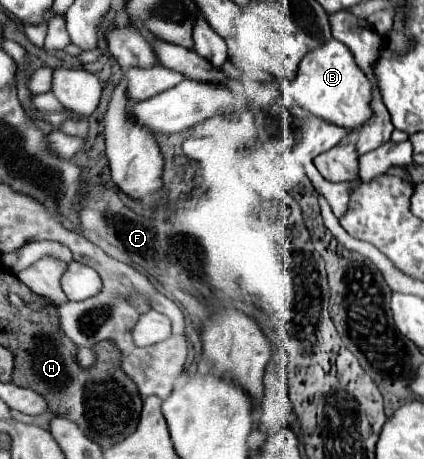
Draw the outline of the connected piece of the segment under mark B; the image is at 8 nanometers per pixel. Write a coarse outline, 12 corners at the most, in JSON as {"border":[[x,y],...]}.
{"border":[[336,39],[302,59],[290,95],[350,131],[372,119],[372,83]]}

